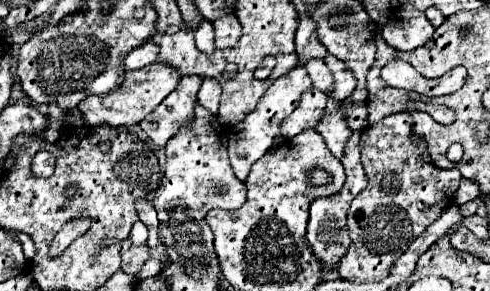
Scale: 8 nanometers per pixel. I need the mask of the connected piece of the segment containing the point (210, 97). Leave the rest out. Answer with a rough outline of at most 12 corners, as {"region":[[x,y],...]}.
{"region":[[205,79],[199,89],[199,103],[217,115],[219,81]]}

